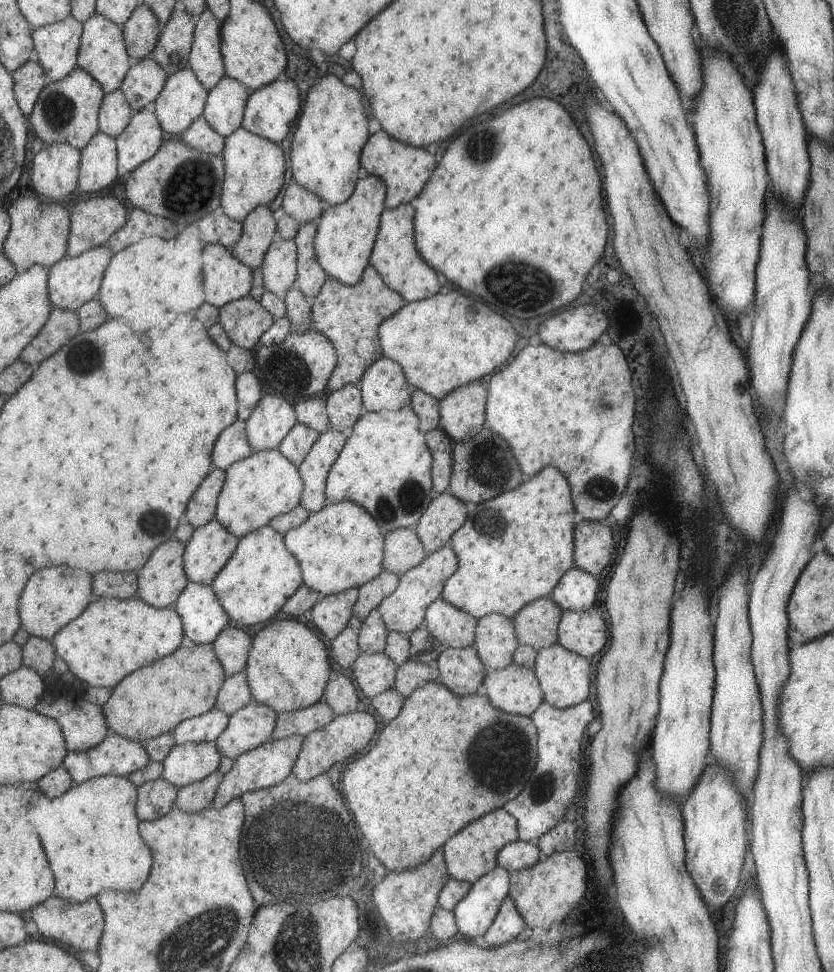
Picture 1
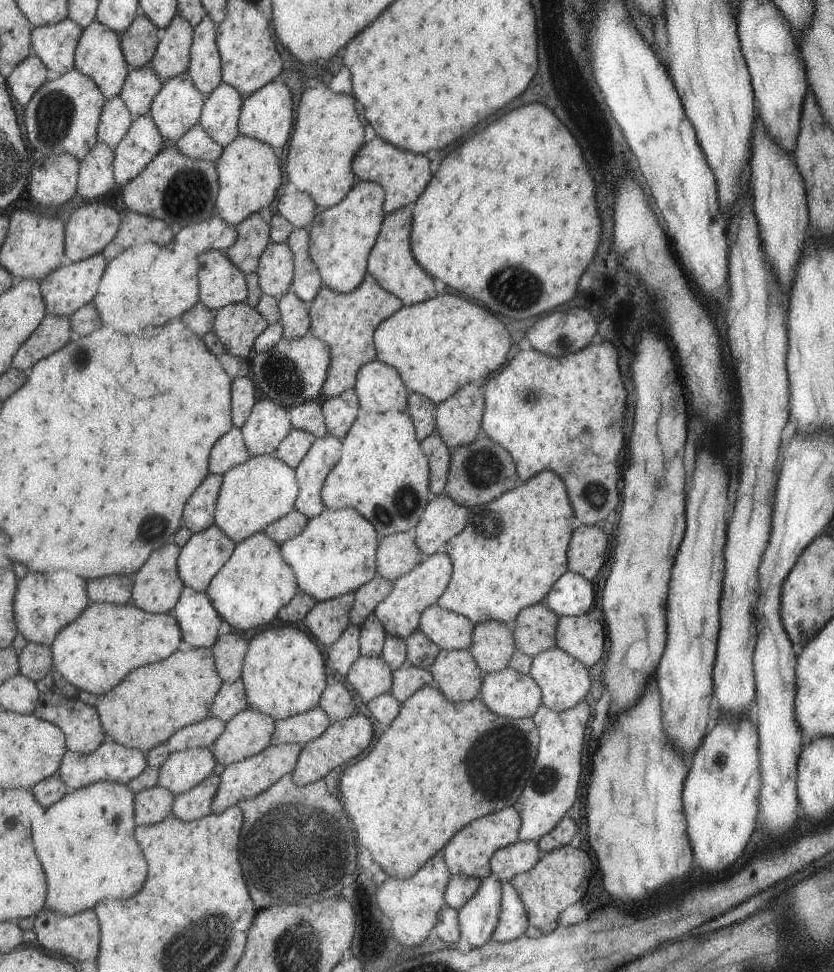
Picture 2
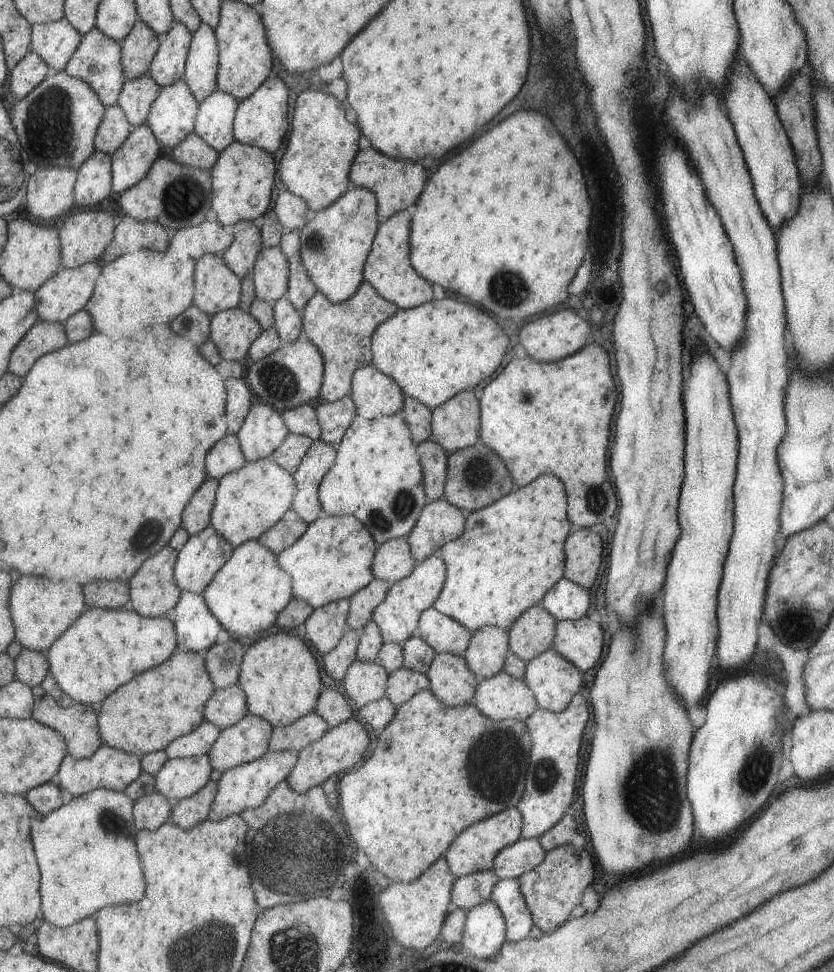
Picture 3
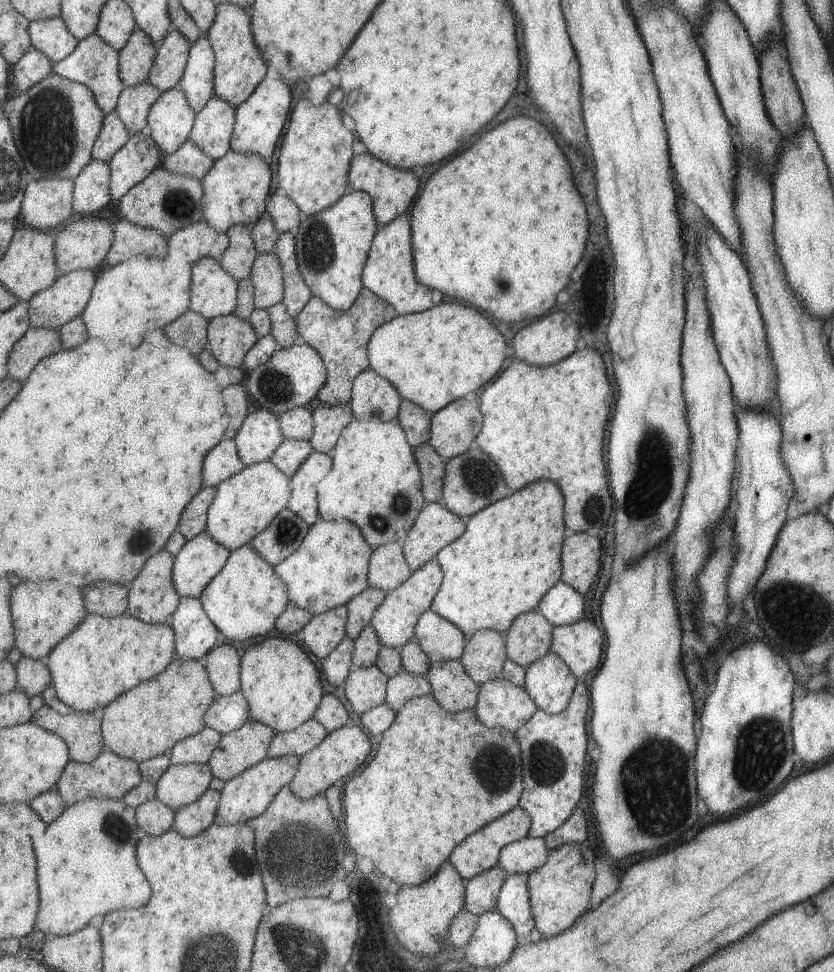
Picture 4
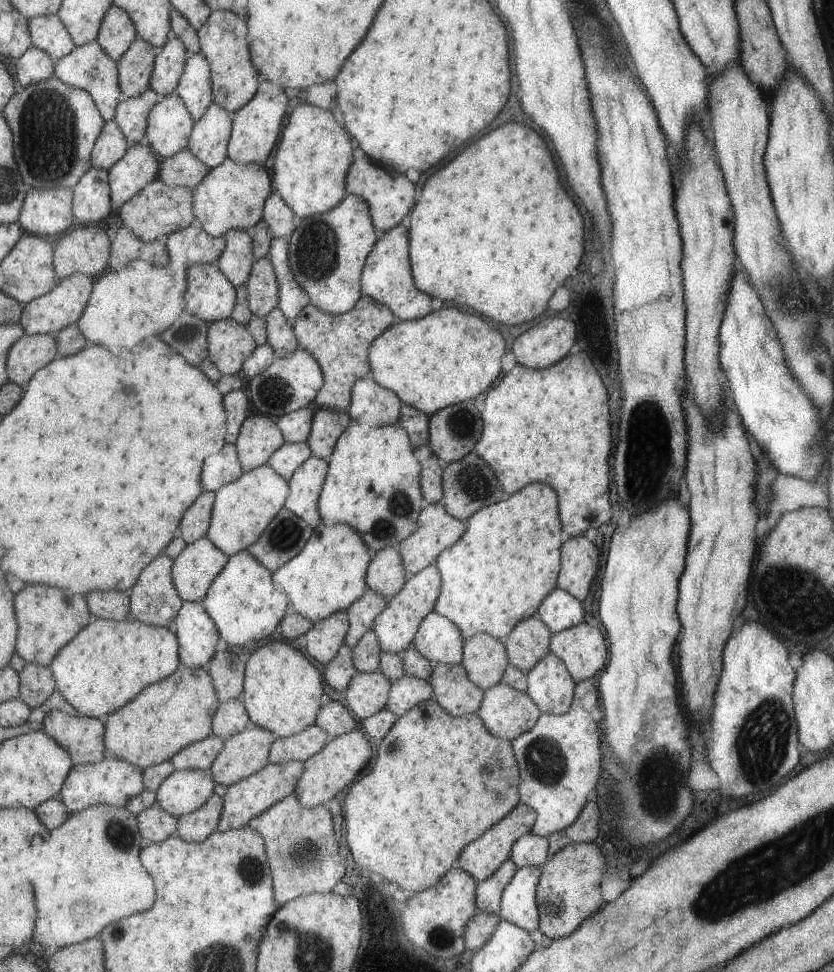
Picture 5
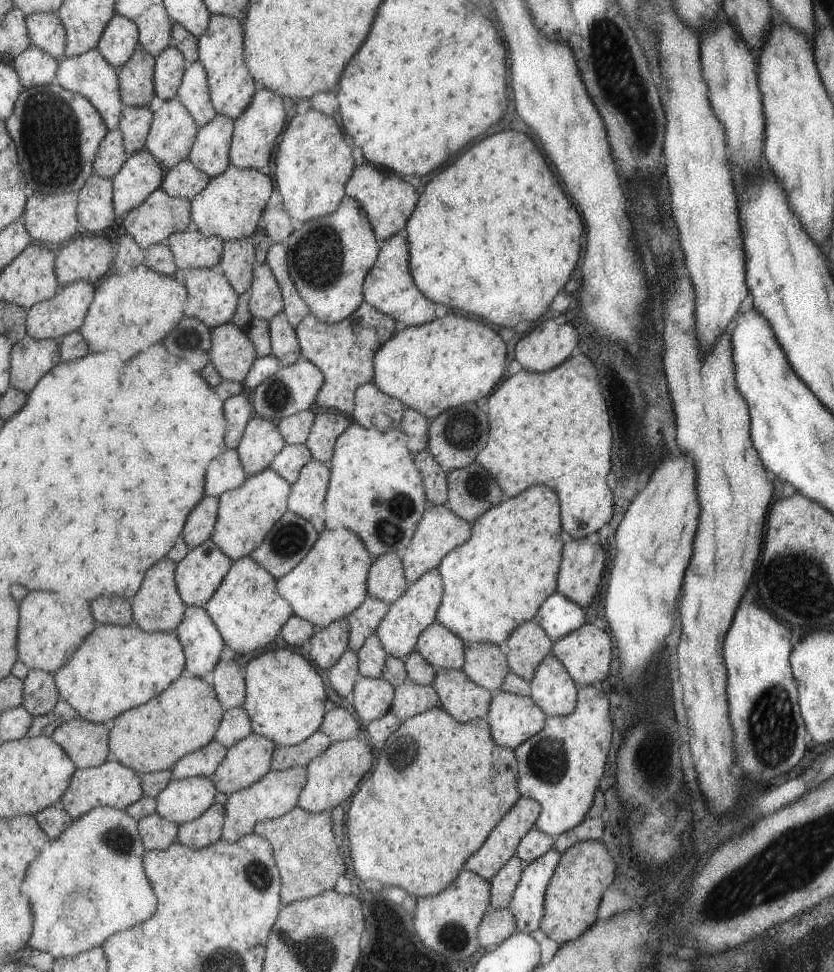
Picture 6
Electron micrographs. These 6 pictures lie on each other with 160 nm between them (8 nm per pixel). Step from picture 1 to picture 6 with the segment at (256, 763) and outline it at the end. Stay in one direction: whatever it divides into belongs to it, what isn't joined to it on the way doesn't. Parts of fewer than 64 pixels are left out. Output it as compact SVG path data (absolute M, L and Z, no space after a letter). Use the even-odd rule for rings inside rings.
M291 767L282 771L269 771L251 786L228 794L224 805L224 819L220 838L226 843L237 842L242 836L253 833L257 823L278 819L296 806L299 793L306 783L306 768Z

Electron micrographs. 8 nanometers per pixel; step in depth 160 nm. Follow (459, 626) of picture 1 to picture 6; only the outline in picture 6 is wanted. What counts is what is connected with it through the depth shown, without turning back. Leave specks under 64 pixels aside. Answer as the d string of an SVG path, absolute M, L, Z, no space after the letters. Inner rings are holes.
M437 622L421 631L414 648L435 669L456 671L462 670L464 649L464 642Z

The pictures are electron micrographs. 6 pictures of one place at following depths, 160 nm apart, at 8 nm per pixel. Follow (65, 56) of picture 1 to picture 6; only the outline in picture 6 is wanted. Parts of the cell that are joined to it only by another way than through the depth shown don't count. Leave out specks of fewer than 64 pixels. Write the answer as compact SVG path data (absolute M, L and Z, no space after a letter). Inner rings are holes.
M31 13L24 15L31 45L60 59L64 49L65 31L56 13Z

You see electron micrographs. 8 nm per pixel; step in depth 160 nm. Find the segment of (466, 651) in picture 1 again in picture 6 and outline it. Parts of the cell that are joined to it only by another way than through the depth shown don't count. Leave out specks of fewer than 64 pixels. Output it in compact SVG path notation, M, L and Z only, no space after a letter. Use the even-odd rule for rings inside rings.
M436 669L433 682L430 684L437 693L440 707L458 723L467 723L473 719L485 719L493 692L476 685L465 673L455 669Z

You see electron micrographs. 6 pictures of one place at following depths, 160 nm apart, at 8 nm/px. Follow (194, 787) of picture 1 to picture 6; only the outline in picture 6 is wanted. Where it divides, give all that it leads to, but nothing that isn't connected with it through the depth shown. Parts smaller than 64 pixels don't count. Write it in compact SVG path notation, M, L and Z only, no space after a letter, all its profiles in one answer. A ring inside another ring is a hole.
M213 803L195 820L177 825L176 840L183 846L200 849L220 839L224 806Z

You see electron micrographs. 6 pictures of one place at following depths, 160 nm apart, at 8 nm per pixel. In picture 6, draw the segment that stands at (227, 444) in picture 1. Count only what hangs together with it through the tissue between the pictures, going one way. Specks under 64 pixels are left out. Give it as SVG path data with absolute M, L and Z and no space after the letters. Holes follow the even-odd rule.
M225 449L207 465L204 476L204 494L218 498L225 491L240 487L248 477L241 466L236 449Z

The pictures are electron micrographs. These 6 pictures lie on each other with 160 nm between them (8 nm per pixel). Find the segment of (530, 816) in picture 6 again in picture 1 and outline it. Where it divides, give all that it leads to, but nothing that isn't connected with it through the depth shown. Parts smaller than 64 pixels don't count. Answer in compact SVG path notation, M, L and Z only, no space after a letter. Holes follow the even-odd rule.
M497 808L487 812L484 816L469 822L456 834L453 834L442 847L446 872L450 879L461 880L469 885L473 884L483 874L491 872L497 867L497 852L511 842L518 840L516 821L503 810Z

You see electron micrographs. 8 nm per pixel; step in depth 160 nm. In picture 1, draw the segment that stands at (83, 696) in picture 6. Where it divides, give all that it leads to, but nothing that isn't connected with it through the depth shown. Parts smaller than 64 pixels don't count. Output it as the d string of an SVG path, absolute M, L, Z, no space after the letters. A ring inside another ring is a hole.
M138 597L94 598L87 608L65 624L50 641L57 658L63 660L83 686L113 689L129 672L151 664L180 648L182 621L173 606L154 608Z

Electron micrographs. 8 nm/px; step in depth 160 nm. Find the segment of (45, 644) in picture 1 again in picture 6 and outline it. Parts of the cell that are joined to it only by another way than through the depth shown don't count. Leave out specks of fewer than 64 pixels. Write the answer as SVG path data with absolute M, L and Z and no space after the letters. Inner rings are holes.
M28 669L22 680L22 705L32 716L47 714L60 703L54 675L47 671Z

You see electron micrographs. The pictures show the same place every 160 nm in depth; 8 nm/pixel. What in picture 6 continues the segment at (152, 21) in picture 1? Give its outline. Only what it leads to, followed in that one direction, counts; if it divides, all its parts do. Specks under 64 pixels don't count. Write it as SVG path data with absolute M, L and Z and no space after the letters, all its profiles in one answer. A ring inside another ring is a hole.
M139 42L129 60L117 70L120 99L130 107L148 107L155 95L153 76L154 57L147 54Z

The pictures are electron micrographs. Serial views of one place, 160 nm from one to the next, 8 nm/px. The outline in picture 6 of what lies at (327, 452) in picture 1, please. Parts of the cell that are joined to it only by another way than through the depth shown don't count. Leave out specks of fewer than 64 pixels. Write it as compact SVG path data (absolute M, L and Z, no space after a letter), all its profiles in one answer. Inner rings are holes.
M312 459L301 467L286 500L288 510L310 522L318 533L325 529L324 500L329 479L329 465Z

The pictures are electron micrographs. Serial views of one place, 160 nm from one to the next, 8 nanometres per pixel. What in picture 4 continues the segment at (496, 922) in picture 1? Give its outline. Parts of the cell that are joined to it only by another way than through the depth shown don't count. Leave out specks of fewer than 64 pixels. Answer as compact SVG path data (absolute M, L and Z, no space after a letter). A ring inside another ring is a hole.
M527 873L508 875L497 894L496 912L509 922L517 937L529 935L534 927L526 883Z

